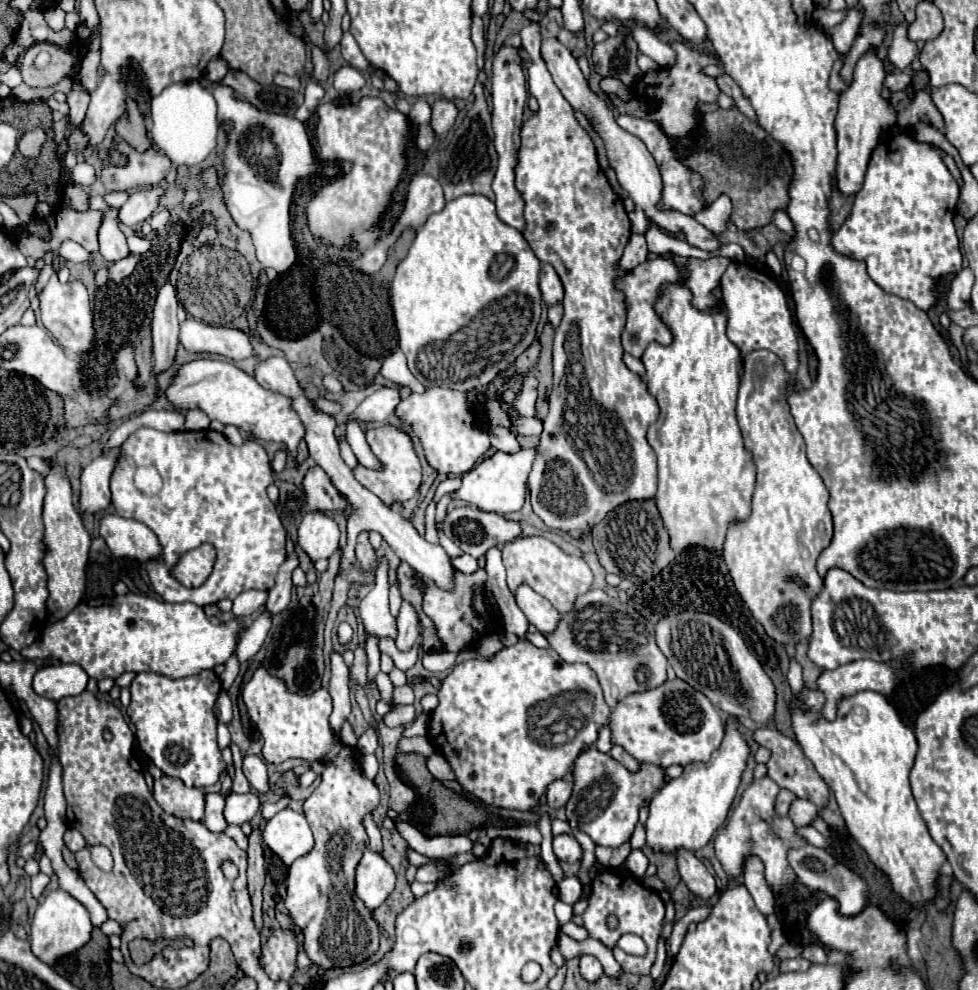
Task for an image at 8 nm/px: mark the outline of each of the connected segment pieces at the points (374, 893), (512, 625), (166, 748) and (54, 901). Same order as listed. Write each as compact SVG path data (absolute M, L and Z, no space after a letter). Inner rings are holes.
M367 850L357 864L355 892L363 904L373 912L379 908L395 888L393 868L381 854Z
M491 548L485 558L487 558L485 590L487 590L487 596L493 604L493 608L495 608L495 614L499 616L499 620L507 632L517 634L523 640L529 622L527 622L525 614L517 608L515 596L505 582L505 566L501 562L501 550Z
M211 670L181 680L169 680L155 672L137 674L131 684L131 704L127 714L135 724L135 736L141 750L163 774L179 778L187 786L207 788L227 770L217 746L217 718L213 714L219 692L221 682Z
M57 888L43 898L43 902L37 906L31 918L31 934L29 934L31 950L39 960L53 966L57 958L85 946L91 938L91 930L93 930L93 924L89 920L87 908L79 900L69 896L69 892Z

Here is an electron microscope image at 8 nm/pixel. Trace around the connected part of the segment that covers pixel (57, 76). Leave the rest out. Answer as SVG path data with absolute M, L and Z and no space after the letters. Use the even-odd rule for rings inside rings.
M41 42L41 44L33 44L31 48L27 48L27 52L23 54L21 62L25 64L23 68L23 82L27 86L37 86L37 88L45 88L45 86L55 86L57 82L61 82L63 78L73 74L73 68L79 64L79 54L71 48L63 50L55 44L49 42ZM41 50L49 50L49 54L53 56L51 64L43 70L35 70L31 68L33 58L41 52Z

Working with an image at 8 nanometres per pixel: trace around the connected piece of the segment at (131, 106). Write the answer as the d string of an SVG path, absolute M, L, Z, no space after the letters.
M129 98L129 102L127 102L127 114L123 118L119 118L119 122L117 122L117 134L137 152L145 152L145 150L153 148L153 142L147 136L145 120L133 98Z

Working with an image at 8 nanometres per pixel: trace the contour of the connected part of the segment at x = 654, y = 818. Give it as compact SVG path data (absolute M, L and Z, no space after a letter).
M731 716L725 724L723 742L719 750L713 752L711 760L687 764L681 776L669 780L653 796L651 812L647 818L647 846L655 852L675 852L677 848L695 852L703 848L713 838L717 828L727 820L749 754L751 748L739 732L739 720Z

